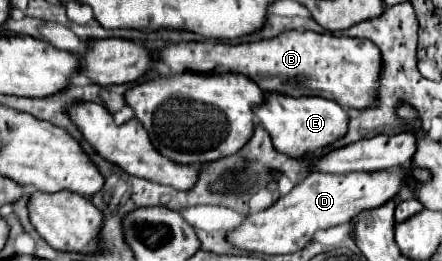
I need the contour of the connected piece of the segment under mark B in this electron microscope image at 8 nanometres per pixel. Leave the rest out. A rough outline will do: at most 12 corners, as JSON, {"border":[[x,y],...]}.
{"border":[[285,31],[157,51],[171,73],[241,73],[267,95],[377,103],[373,41]]}

